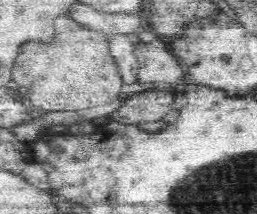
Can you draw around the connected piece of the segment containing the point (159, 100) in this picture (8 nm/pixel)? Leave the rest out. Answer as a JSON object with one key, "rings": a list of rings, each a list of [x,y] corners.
{"rings":[[[153,87],[152,90],[132,94],[109,116],[111,120],[125,125],[138,125],[160,120],[164,114],[172,110],[174,110],[172,94]]]}

